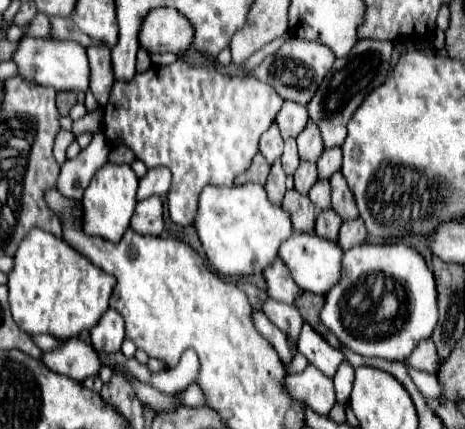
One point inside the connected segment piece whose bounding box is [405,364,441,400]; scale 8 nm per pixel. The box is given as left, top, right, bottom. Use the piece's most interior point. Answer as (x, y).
(427, 383)

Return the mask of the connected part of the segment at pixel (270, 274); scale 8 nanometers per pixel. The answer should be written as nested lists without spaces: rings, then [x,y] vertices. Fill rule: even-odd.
[[[279,260],[263,270],[263,278],[267,282],[269,298],[273,298],[277,302],[291,304],[291,298],[295,298],[295,294],[301,292],[291,282],[291,274],[287,274],[287,266],[283,266],[283,262],[279,262]]]

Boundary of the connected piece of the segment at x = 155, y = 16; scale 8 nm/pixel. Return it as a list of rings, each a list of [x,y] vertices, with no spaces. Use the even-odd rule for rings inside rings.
[[[155,8],[143,20],[139,44],[149,54],[153,52],[183,54],[193,46],[193,26],[175,8]]]

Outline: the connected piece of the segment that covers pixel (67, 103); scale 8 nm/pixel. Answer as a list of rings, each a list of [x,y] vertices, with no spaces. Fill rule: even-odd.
[[[59,92],[57,94],[57,108],[59,108],[59,112],[63,114],[63,116],[67,116],[69,114],[69,110],[71,110],[71,106],[77,102],[77,94],[75,92]]]

